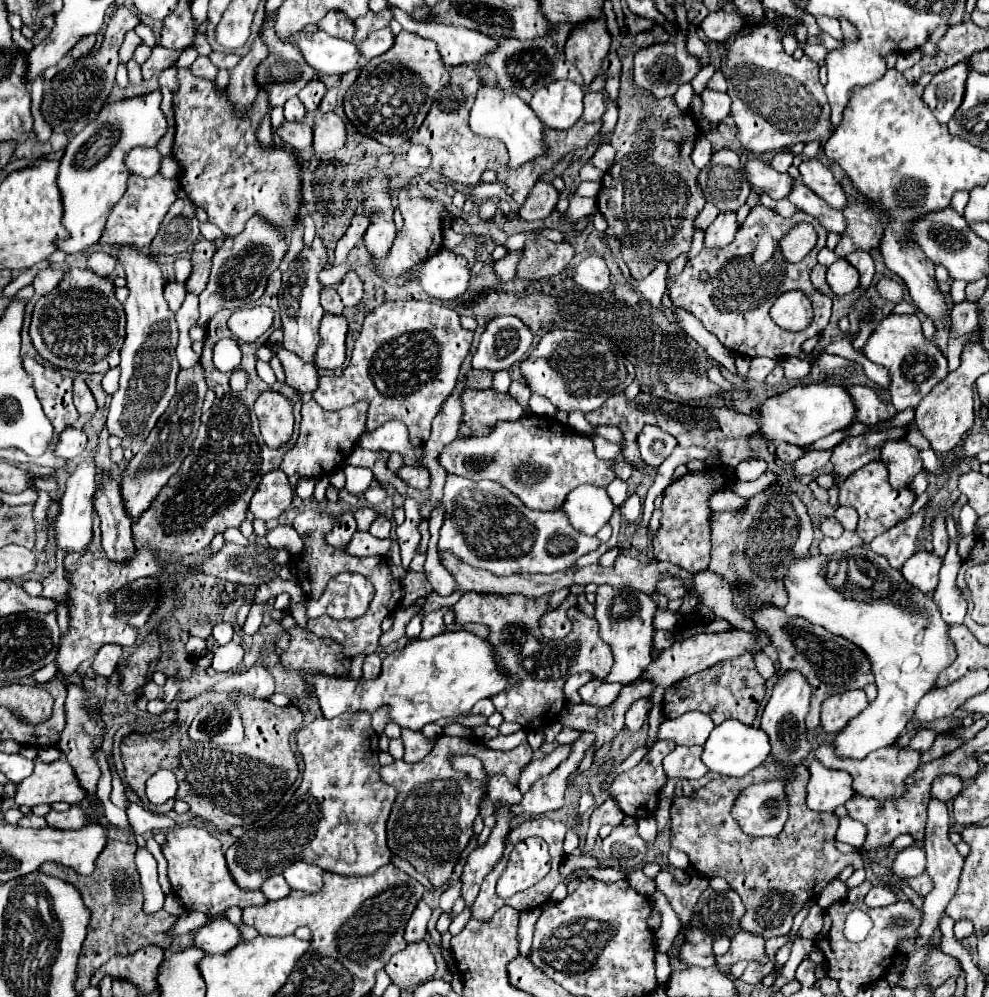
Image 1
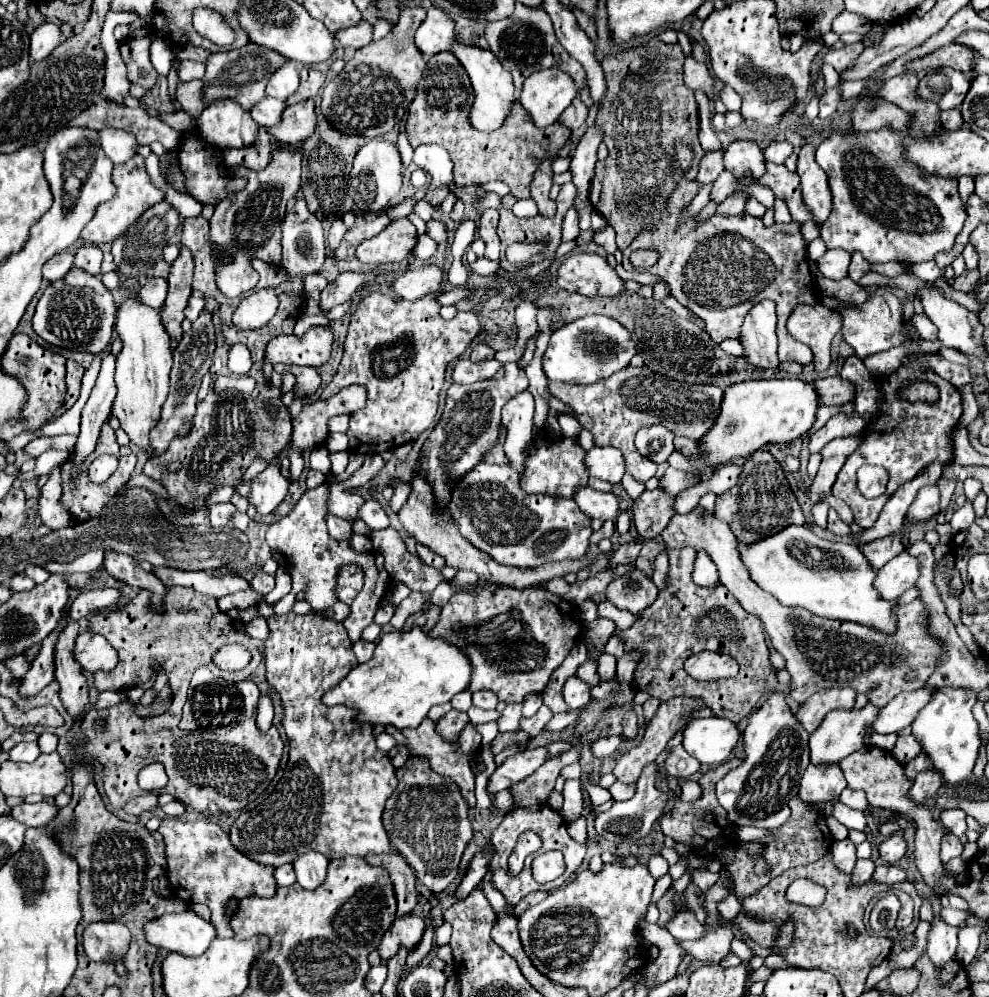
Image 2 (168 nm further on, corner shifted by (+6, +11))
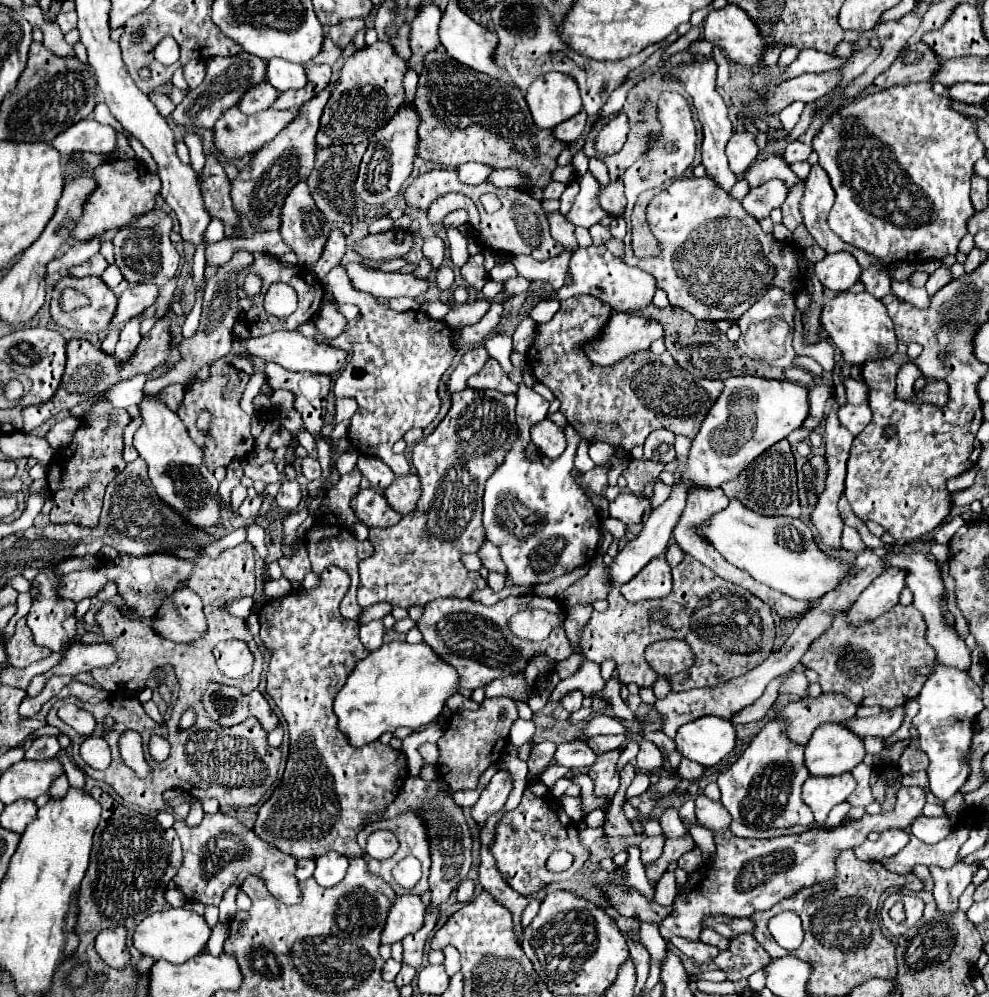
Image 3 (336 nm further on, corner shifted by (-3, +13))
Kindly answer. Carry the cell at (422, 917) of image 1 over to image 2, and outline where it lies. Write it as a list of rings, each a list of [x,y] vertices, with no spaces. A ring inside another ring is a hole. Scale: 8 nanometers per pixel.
[[[367,856],[367,862],[387,868],[397,896],[397,916],[407,916],[419,904],[419,892],[415,888],[415,872],[409,868],[403,856]]]

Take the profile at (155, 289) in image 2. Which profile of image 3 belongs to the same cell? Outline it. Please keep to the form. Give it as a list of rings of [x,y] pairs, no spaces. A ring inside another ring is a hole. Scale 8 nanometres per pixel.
[[[156,284],[128,286],[118,298],[118,306],[116,306],[116,314],[112,318],[112,326],[126,324],[130,318],[134,318],[142,310],[150,308],[156,302],[156,298],[158,298],[158,286]]]

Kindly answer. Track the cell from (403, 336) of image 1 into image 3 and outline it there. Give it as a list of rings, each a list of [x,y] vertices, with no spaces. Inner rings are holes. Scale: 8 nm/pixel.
[[[342,264],[332,268],[320,282],[324,290],[332,292],[340,302],[362,306],[362,316],[356,326],[348,328],[338,338],[326,340],[318,331],[315,333],[318,343],[346,348],[350,352],[350,362],[334,382],[336,396],[354,396],[358,402],[358,410],[350,424],[352,430],[348,428],[348,440],[360,454],[380,458],[395,475],[407,475],[410,473],[409,463],[403,454],[392,452],[394,442],[400,440],[408,430],[426,428],[434,420],[440,410],[438,382],[456,356],[456,350],[462,346],[482,344],[498,326],[502,304],[492,302],[492,308],[480,322],[462,328],[462,342],[460,346],[454,346],[452,330],[442,320],[432,320],[420,310],[396,312],[382,306],[370,294],[350,286]]]

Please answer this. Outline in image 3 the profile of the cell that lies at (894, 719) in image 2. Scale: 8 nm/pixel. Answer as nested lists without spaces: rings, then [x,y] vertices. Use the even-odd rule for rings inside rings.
[[[898,706],[898,708],[890,710],[890,712],[880,712],[878,716],[868,716],[868,718],[854,716],[852,720],[848,718],[848,722],[844,722],[844,724],[858,738],[866,738],[866,736],[886,738],[886,736],[894,734],[900,728],[902,720],[904,720],[904,708]]]

